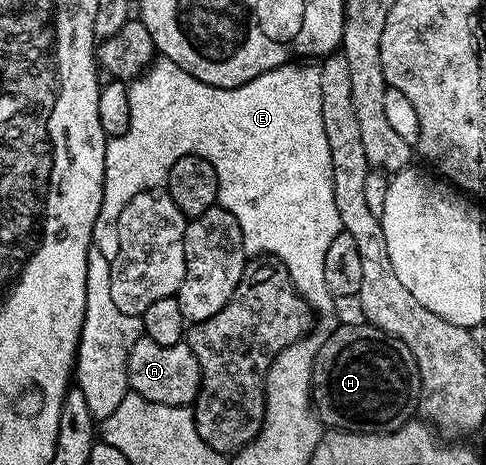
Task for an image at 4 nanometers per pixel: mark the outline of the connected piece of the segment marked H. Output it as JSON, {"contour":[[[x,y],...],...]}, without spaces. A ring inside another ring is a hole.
{"contour":[[[345,325],[322,340],[313,364],[312,404],[315,412],[330,430],[346,433],[394,433],[417,413],[417,400],[421,394],[419,367],[415,355],[398,337],[392,337],[374,325]]]}

